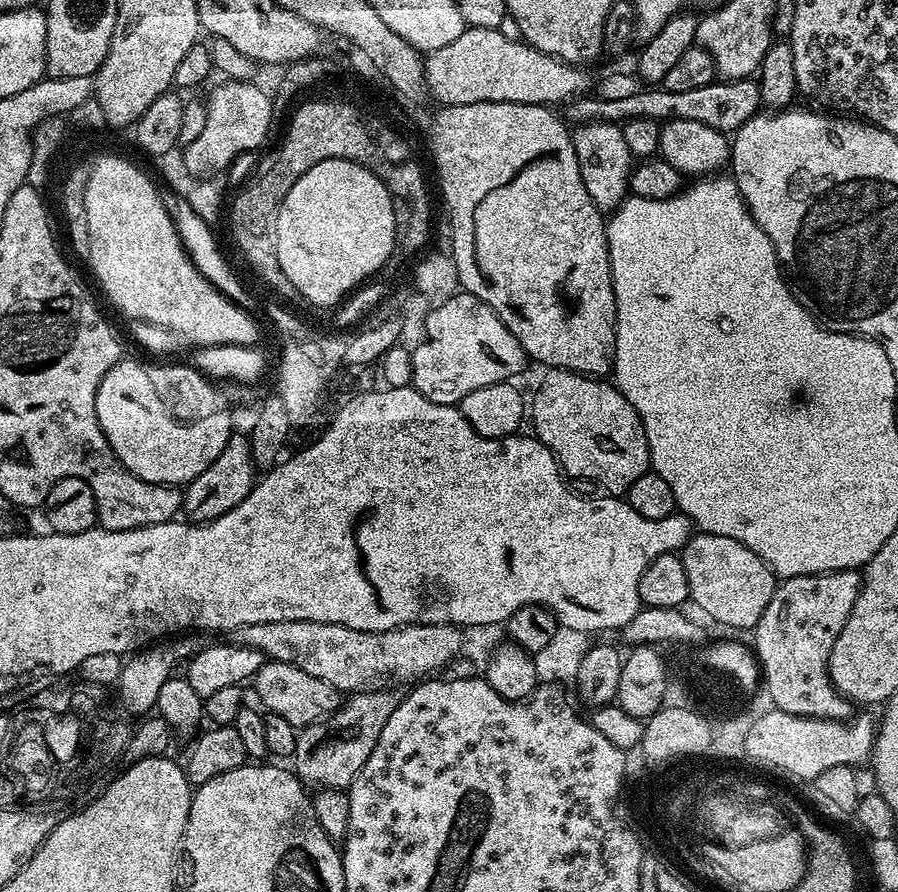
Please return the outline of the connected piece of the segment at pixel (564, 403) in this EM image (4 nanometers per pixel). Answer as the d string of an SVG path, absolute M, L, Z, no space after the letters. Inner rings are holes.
M549 368L543 373L536 393L530 396L530 424L536 439L544 443L556 456L563 475L576 480L589 480L597 484L601 493L619 497L627 493L631 484L638 482L642 474L650 470L652 459L648 449L646 430L630 402L615 383L604 378L585 376L582 372L571 372L565 368Z

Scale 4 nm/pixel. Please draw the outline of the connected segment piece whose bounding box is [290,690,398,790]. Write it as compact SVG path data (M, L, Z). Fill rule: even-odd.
M373 690L371 692L353 692L337 707L331 716L323 722L309 724L299 729L296 737L296 750L290 757L291 767L305 786L321 788L339 788L346 790L354 782L358 770L366 766L366 758L386 726L386 718L394 714L398 696L392 690Z

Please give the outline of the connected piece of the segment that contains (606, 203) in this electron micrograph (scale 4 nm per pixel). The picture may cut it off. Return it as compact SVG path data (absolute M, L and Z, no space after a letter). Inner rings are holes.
M590 122L575 125L572 132L574 154L578 154L578 170L586 186L586 194L602 214L611 214L624 203L629 195L628 176L634 167L634 157L630 146L626 146L624 129L610 122Z

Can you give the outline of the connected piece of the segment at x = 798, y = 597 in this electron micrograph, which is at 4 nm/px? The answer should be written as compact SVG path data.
M847 568L837 572L790 576L777 583L776 593L770 598L766 610L762 610L762 618L758 618L754 629L754 653L759 661L763 687L768 687L768 696L776 703L773 705L779 711L819 720L845 721L853 715L853 705L841 696L828 676L828 659L838 634L842 634L842 626L846 626L846 618L850 618L850 610L854 610L861 579L861 573L857 569Z

